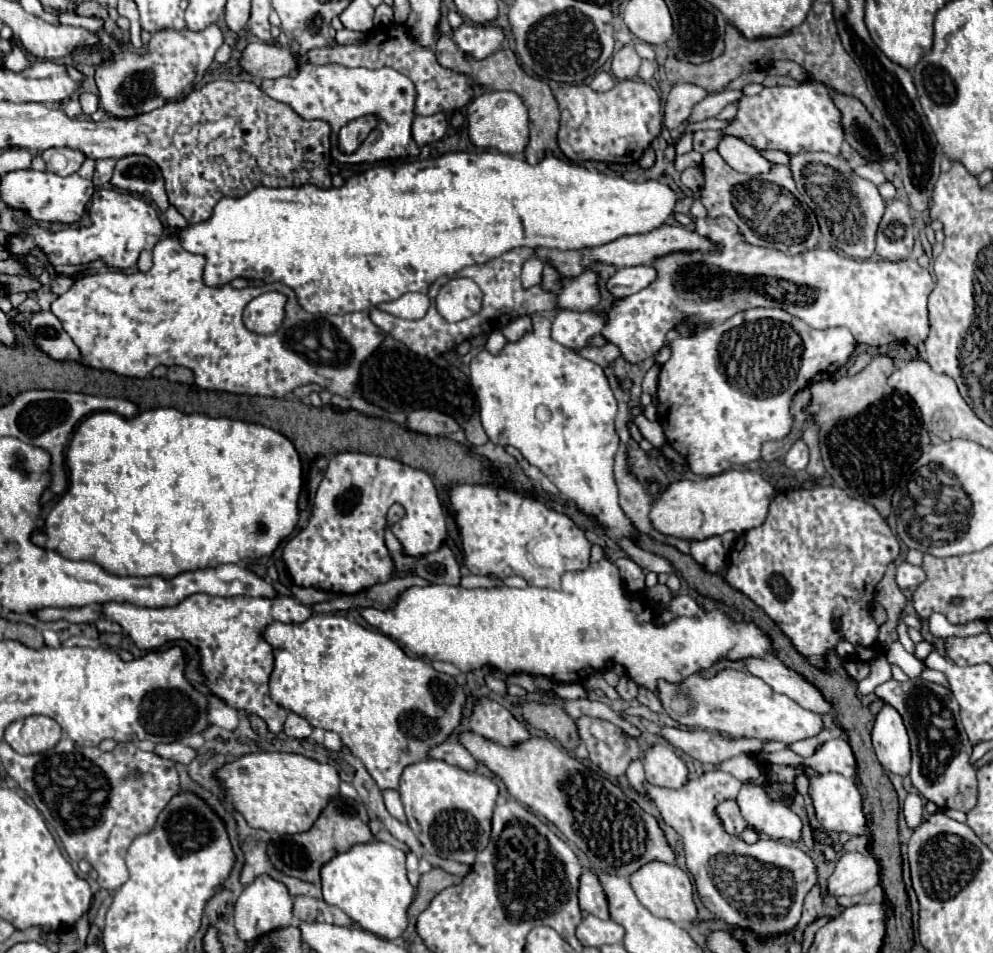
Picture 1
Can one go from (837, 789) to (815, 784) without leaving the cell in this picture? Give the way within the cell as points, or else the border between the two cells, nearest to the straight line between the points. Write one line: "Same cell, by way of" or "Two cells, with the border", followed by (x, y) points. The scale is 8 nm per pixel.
Same cell, by way of (826, 786)

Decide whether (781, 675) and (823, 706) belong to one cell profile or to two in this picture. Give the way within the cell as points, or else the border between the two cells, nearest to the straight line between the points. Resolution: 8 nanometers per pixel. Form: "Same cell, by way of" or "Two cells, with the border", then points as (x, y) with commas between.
Same cell, by way of (800, 698)

